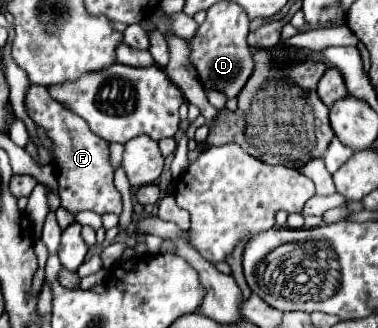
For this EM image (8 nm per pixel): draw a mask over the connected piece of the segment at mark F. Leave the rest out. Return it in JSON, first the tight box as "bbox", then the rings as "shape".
{"bbox":[25,84,122,214],"shape":[[[32,84],[26,90],[25,109],[36,126],[40,126],[54,146],[54,174],[58,180],[58,192],[62,198],[62,206],[70,214],[78,214],[82,210],[92,210],[96,214],[122,214],[122,196],[114,186],[114,170],[108,162],[110,150],[108,142],[96,136],[86,120],[76,116],[72,110],[62,108],[44,86]]]}

